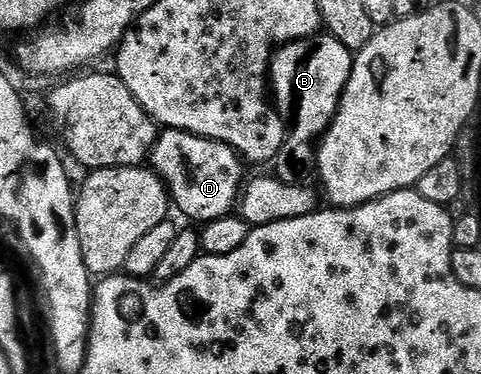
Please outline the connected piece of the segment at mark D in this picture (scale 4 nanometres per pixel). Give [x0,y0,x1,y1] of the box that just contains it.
[148,129,244,224]

